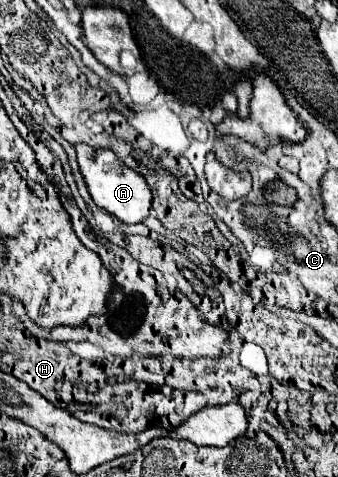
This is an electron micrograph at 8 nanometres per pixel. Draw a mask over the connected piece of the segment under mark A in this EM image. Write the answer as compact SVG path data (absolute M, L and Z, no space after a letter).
M84 143L74 145L74 149L80 173L86 181L92 201L100 209L116 215L122 223L142 223L150 213L150 201L152 201L152 193L142 175L126 167L110 149L92 149L90 145Z

